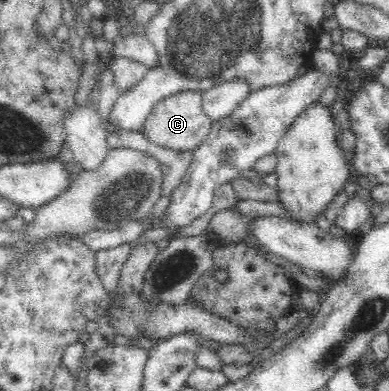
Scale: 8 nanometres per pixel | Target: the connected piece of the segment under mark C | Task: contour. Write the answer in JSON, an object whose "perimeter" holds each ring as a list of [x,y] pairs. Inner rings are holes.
{"perimeter":[[[180,92],[160,100],[145,119],[142,133],[148,140],[174,151],[196,149],[210,133],[212,118],[202,110],[203,92]]]}

